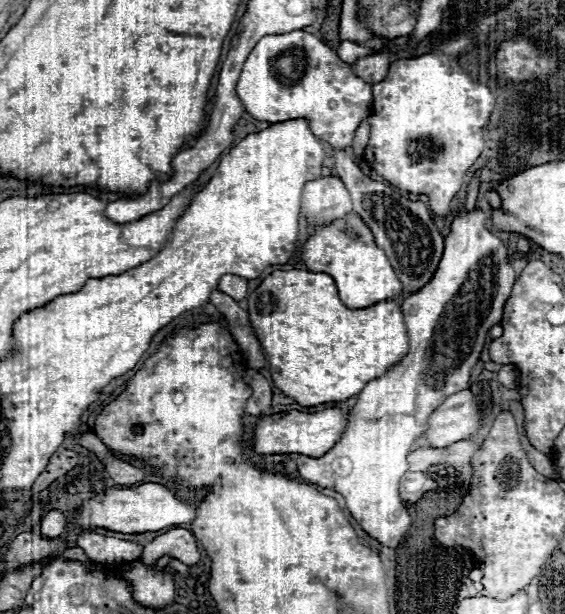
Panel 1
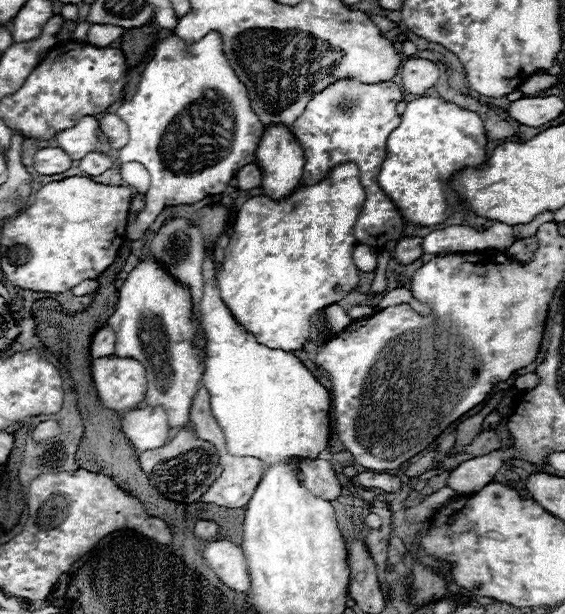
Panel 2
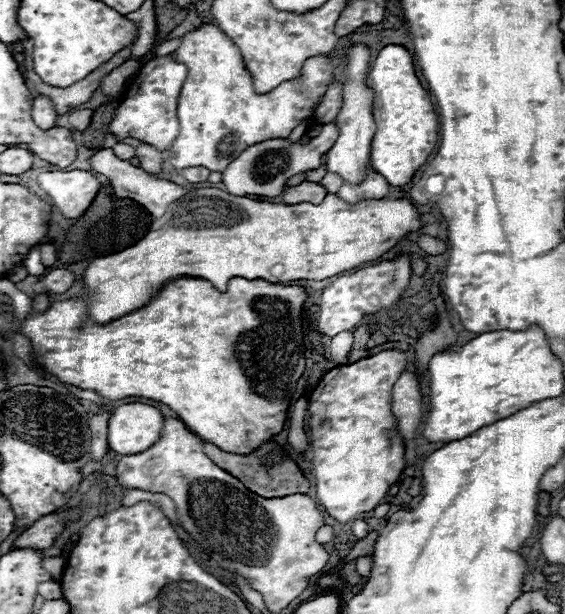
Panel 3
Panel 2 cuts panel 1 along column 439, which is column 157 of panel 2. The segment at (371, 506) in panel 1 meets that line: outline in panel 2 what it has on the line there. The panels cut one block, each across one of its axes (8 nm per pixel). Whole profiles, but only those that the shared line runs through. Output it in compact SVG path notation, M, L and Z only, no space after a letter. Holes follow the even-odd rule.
M142 260L126 278L118 292L118 304L108 318L108 326L116 334L118 358L134 358L144 364L148 390L146 404L162 406L172 430L192 428L190 408L204 372L200 352L192 346L194 324L190 322L190 294L182 284L176 284L166 270L154 260Z

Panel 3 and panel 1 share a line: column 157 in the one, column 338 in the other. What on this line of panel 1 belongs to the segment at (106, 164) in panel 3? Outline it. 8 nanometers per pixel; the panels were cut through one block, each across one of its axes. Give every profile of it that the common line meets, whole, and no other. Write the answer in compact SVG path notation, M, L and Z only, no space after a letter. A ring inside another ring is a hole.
M338 176L310 180L302 192L302 212L310 224L326 224L346 216L352 210L352 200Z

